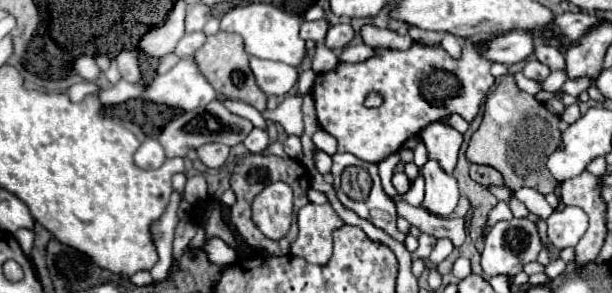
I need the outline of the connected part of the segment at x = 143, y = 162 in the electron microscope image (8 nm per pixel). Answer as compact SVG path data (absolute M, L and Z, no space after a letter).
M147 138L139 150L135 152L135 164L139 168L157 168L165 162L165 152L163 152L163 146L155 140L155 138Z

